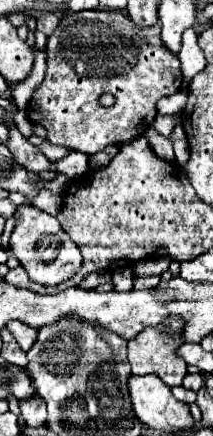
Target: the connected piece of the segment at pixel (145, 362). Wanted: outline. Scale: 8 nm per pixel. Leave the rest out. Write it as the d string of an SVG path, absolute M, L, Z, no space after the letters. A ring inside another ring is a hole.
M170 321L172 335L158 333L158 329L144 329L128 343L128 361L132 365L132 373L158 375L168 387L180 385L186 375L186 363L174 353L182 341L178 341L178 329L182 329L182 321Z

